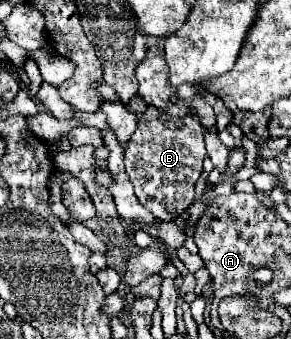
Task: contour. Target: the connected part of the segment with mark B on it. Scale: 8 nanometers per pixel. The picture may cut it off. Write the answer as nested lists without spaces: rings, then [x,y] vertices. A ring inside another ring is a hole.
[[[148,107],[140,115],[138,129],[126,145],[124,165],[138,201],[158,221],[176,221],[194,201],[194,183],[202,173],[204,157],[204,129],[196,115],[172,117],[156,107]]]

